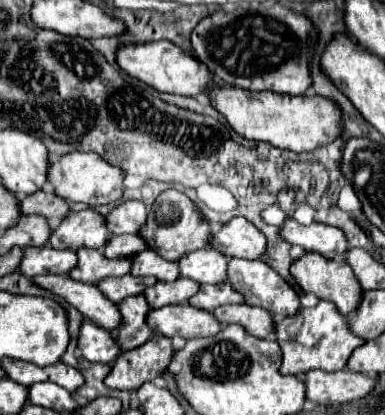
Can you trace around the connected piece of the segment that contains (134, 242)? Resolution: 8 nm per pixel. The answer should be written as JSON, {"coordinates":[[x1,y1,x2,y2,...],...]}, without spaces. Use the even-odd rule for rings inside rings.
{"coordinates":[[119,234,111,236,103,248,105,258,127,258,131,254,137,254,139,250,145,250,147,244,143,244,141,236,137,234]]}

